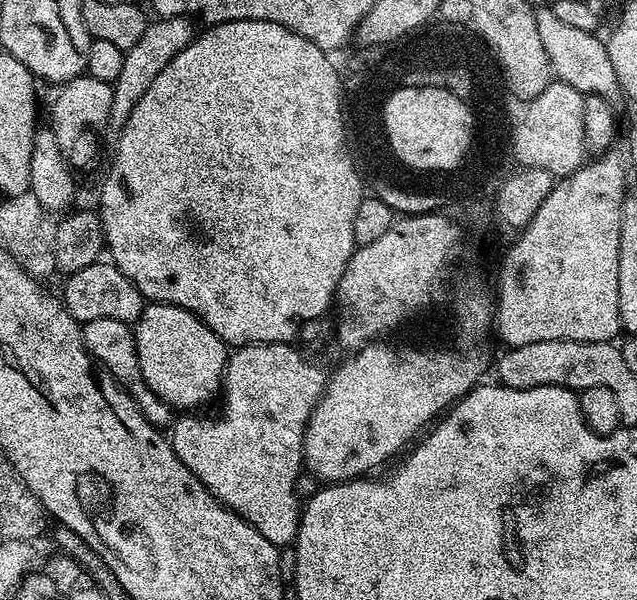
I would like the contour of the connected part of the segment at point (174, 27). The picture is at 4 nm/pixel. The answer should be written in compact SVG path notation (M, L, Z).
M187 17L156 18L148 22L145 34L137 41L137 45L125 52L125 65L121 65L121 74L111 89L113 105L107 126L112 132L123 130L125 121L129 121L129 113L137 109L137 101L141 101L141 96L149 90L149 85L153 85L157 73L161 73L161 69L165 69L165 65L169 65L169 61L173 61L173 57L177 57L177 53L181 53L181 49L188 47L192 39L196 38L197 30L191 23L194 22Z

